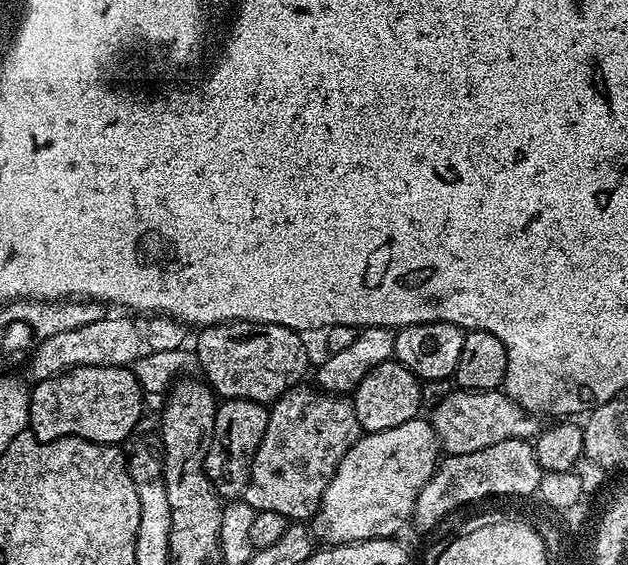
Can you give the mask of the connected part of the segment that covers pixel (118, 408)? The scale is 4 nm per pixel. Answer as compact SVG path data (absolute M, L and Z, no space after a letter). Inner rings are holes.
M70 367L52 379L40 380L30 390L28 430L44 443L74 435L121 445L141 419L141 399L141 385L129 367Z

